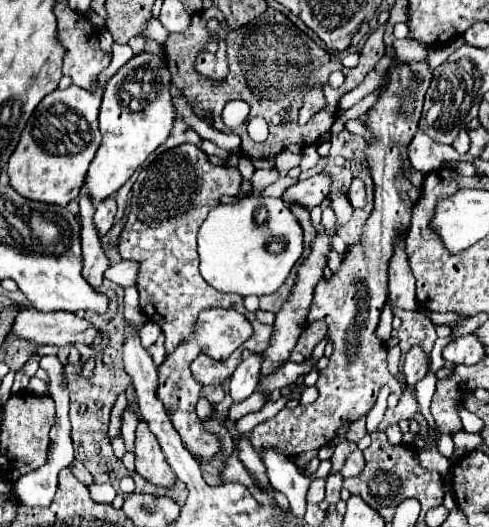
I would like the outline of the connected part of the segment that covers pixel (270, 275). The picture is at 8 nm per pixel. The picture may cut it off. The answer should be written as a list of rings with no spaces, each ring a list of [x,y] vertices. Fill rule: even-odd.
[[[247,195],[233,205],[215,207],[201,225],[199,271],[221,293],[271,295],[275,293],[303,253],[303,229],[283,199]]]

